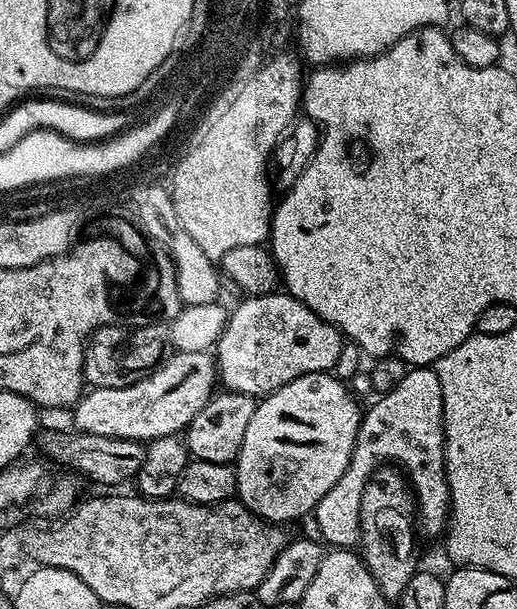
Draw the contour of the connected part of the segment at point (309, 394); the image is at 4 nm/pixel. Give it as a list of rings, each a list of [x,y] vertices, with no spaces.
[[[328,371],[308,373],[257,400],[236,460],[237,498],[267,524],[307,518],[348,469],[363,412],[351,388],[336,376]]]

